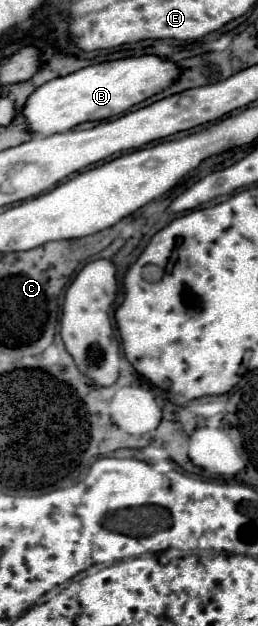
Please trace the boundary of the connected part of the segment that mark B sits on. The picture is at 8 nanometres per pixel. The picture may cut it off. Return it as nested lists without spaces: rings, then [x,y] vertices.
[[[155,55],[127,57],[99,65],[89,65],[71,75],[57,77],[37,87],[25,101],[23,117],[27,129],[35,135],[47,137],[55,133],[65,133],[79,123],[103,121],[129,111],[133,105],[167,89],[179,77],[179,73],[181,69],[175,63]]]

